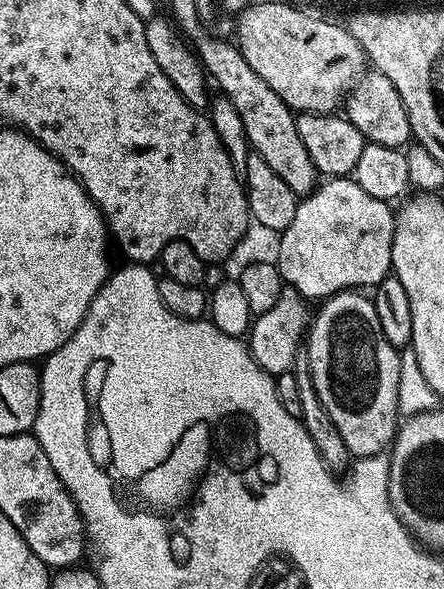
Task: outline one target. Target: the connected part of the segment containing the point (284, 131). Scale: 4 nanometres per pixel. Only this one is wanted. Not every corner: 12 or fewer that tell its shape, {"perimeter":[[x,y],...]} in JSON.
{"perimeter":[[183,33],[241,113],[248,144],[297,197],[317,172],[295,115],[238,46]]}

